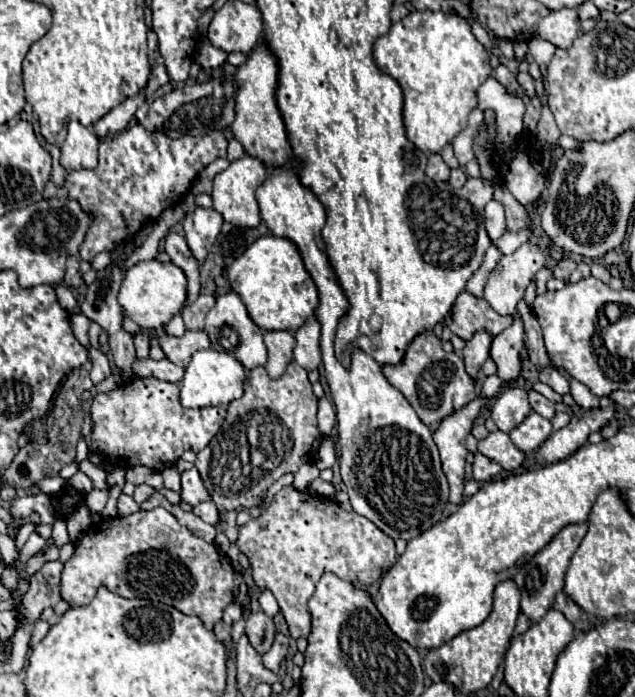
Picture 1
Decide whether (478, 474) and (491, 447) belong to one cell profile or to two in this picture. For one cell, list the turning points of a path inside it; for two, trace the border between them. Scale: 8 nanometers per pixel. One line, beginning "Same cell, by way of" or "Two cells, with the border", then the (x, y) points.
Two cells, with the border (478, 453), (497, 462), (501, 468), (504, 468), (505, 474)

